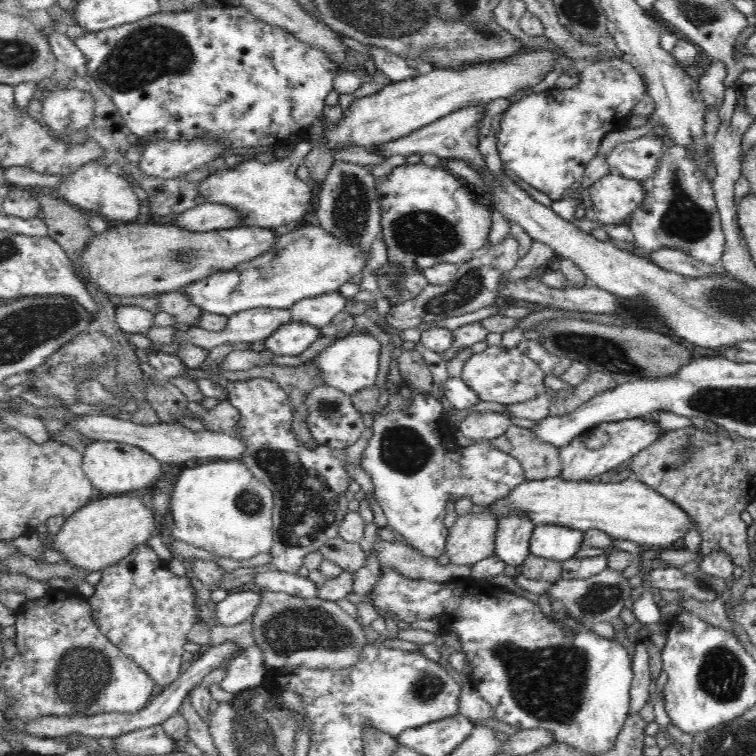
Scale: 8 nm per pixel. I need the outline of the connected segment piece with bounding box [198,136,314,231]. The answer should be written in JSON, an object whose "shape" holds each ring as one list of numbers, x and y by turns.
{"shape":[[306,136,295,144,294,152,282,160,264,164,247,159,226,172,210,173,206,180,198,183,198,193,205,203,215,203,237,210,244,226,254,226,274,231,284,224,296,222,308,214,312,206,312,188,297,178,297,169,304,164,312,145]]}

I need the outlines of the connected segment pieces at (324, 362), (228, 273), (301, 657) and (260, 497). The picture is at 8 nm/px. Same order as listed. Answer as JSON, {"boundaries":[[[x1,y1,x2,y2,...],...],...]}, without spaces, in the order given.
{"boundaries":[[[356,332,344,338,337,338,308,363,318,367,324,384,354,396,359,390,372,386,376,382,378,364,380,364,378,358,380,358,380,342,370,333]],[[319,225,304,226,301,230,281,235,268,252,264,252,248,262,242,262,230,270,215,272,206,279,191,282,190,286,180,288,179,292,188,295,192,304,199,306,202,311,228,317,252,308,286,308,289,310,296,302,304,298,337,292,340,286,346,284,345,282,362,272,368,255,369,250,361,250,359,246,340,242]],[[263,591,253,614,255,646,263,653,266,668,278,671,284,666,306,666,310,670,348,670,362,658,368,641,360,621,345,612,336,601,300,598,291,594]],[[219,459,218,461,210,461,207,464,201,464,194,468,186,467,179,472,171,496,171,519,173,520,173,526,171,527,170,535,176,540,182,540,182,542,188,542,188,544,192,544,192,546,203,548,218,557,234,558,234,560,246,560,252,558,252,556,256,556,256,554,260,554,260,552,270,552,273,543,274,505,273,492,257,478,254,478,250,469,239,460]]]}

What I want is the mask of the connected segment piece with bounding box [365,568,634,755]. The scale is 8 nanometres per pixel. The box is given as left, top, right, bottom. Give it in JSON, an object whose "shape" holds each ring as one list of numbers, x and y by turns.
{"shape":[[381,568,380,578,376,581,374,588,370,592,367,592,365,602,375,606,379,616,384,619,397,616,399,620,412,623,416,622,416,620,432,620,432,618,436,618,442,626,443,633,456,634,462,643,463,652,468,658,469,665,473,667,470,676,468,676,468,682,478,691,480,697,490,704,492,713,494,713,494,719,498,720,498,722,504,722,504,724,508,724,508,726,512,726,516,730,528,730,528,728,549,730,553,734,555,742,568,744,572,748,579,750,582,754,602,754,612,750,612,746,616,744,616,738,618,738,618,734,629,716,630,700,632,700,630,699,630,685,632,684,634,674,632,671,633,649,631,645,626,646,618,639,607,640,602,638,602,636,596,635,594,632,575,634,567,631,564,625,558,626,556,621,548,619,542,613,538,603,534,603,524,596,517,596,514,593,495,587,488,580,464,578,462,580,450,580,450,582,421,581,420,579,406,578,394,569,384,570]]}

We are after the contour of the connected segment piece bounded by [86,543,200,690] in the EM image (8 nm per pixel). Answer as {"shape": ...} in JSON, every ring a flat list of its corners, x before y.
{"shape":[[148,543,136,545,122,560,105,566,100,576,94,594,86,599,91,606,91,616,102,634,142,668,153,679,158,690,176,682,180,676,182,655,185,652,183,646,188,642,188,632,196,624,195,620,200,620,198,604,195,604,196,593,188,577,172,573,167,562,160,559]]}

